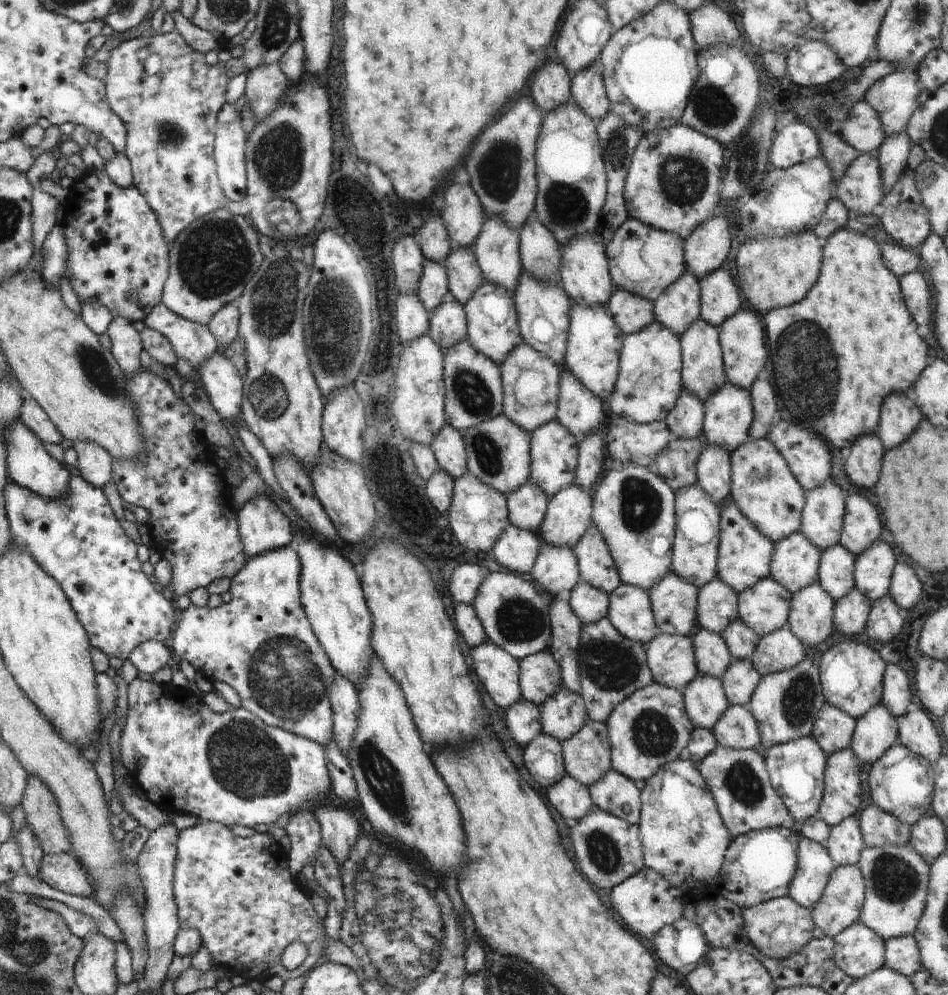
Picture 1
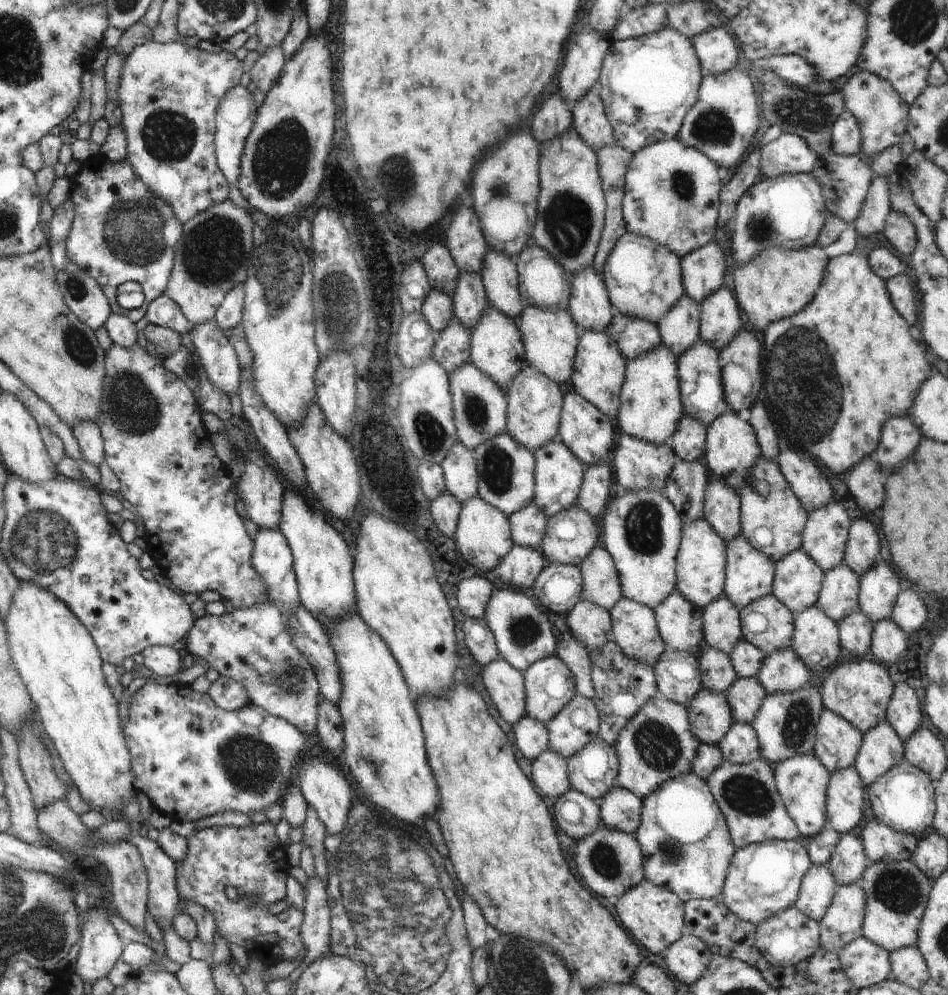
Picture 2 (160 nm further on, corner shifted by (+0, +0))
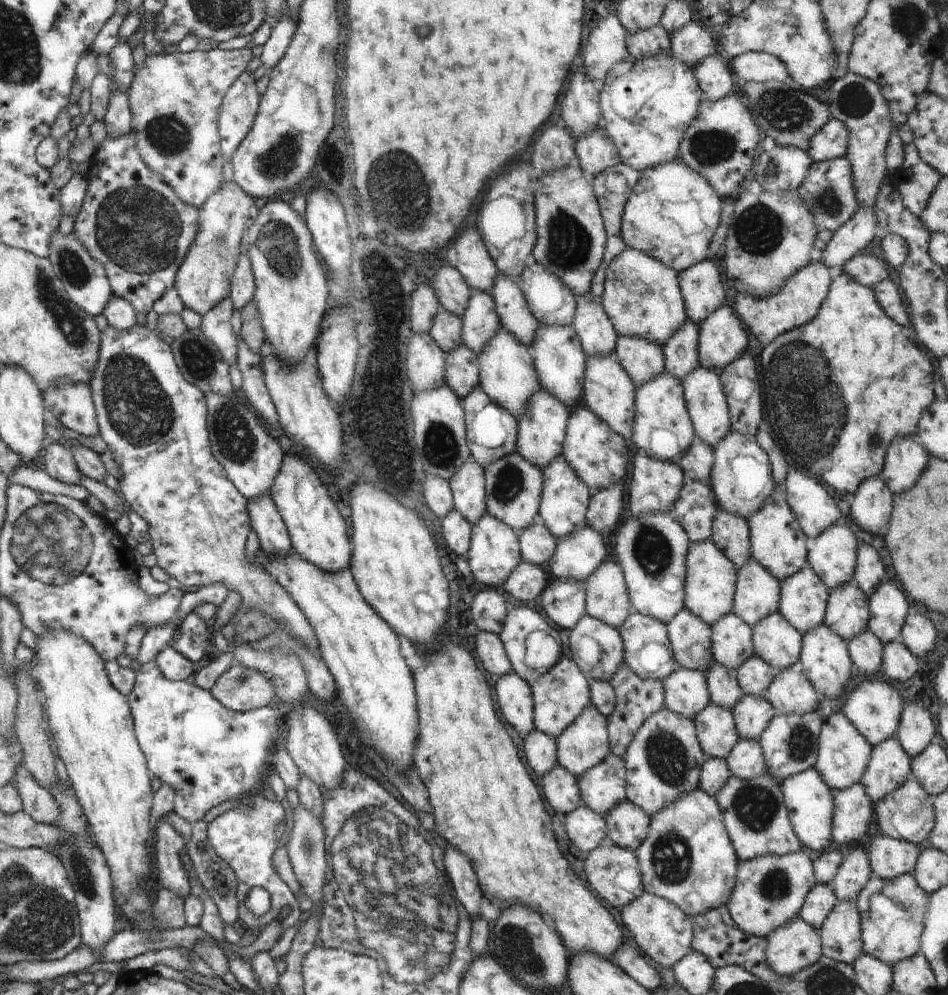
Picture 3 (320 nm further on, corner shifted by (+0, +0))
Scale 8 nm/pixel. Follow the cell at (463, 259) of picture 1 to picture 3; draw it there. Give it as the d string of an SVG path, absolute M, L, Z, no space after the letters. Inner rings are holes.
M471 290L460 321L462 344L471 349L476 356L500 328L493 299L481 291Z

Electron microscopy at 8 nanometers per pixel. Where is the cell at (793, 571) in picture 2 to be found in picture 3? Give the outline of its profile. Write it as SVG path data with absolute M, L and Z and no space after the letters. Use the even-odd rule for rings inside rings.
M807 564L779 583L778 613L805 634L823 624L828 592Z

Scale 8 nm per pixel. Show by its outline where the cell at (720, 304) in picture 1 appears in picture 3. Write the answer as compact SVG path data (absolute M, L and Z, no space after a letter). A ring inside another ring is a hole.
M725 302L698 326L698 347L696 348L698 366L713 371L717 376L729 363L737 360L747 348L747 336L739 324L740 319L735 317L731 311L731 305Z

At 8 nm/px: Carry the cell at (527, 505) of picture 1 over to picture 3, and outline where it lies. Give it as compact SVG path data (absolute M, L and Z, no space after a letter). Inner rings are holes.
M538 519L517 532L520 560L544 568L553 556L556 542L547 527Z

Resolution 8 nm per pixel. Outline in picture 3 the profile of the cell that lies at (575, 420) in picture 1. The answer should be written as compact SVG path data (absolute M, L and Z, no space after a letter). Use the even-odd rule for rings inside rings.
M579 404L571 409L561 455L592 495L599 489L621 483L625 466L630 462L631 446L583 404Z

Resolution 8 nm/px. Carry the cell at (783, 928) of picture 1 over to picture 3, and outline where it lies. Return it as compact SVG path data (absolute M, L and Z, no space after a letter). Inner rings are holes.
M800 917L782 923L765 937L767 966L787 978L811 966L822 955L818 935L818 931Z

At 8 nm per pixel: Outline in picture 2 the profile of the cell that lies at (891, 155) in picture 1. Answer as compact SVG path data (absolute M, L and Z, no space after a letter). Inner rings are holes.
M874 176L861 205L859 216L849 224L859 236L877 234L882 230L886 216L891 211L888 194L886 176Z

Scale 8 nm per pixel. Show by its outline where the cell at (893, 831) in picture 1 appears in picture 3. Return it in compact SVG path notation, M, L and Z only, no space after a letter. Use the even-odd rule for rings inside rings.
M883 834L867 842L866 847L870 869L883 880L911 875L921 851L918 845Z

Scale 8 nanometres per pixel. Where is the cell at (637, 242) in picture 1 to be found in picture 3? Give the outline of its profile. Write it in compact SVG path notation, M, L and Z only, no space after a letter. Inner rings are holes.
M625 247L604 272L600 304L618 337L637 337L661 348L686 319L678 274L658 260Z

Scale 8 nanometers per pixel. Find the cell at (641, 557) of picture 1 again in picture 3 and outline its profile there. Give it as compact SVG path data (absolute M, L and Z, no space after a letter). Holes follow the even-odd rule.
M649 513L639 517L631 517L627 521L622 521L614 530L611 543L613 552L617 558L617 564L622 570L626 584L628 599L632 610L651 617L664 626L668 624L673 615L684 608L684 582L685 582L685 557L690 549L690 542L686 532L681 525L670 515L670 513Z

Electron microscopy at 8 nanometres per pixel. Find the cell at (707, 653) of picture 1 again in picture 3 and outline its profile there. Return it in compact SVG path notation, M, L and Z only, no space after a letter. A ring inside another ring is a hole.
M713 662L704 677L710 702L714 705L731 710L733 705L743 696L736 681L736 670L725 668L719 663Z

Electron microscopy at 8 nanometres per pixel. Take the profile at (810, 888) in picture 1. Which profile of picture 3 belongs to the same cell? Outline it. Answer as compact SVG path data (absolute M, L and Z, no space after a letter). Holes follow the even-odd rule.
M816 883L805 895L805 902L800 908L800 919L816 931L821 928L829 911L838 903L833 891L821 883Z

